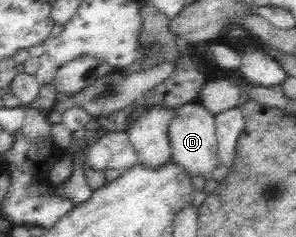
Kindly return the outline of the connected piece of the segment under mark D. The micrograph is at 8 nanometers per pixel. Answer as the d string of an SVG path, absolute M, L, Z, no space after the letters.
M199 102L175 107L175 116L169 124L167 135L171 139L172 159L175 163L185 167L191 177L203 177L206 182L213 180L213 170L220 164L213 113Z

